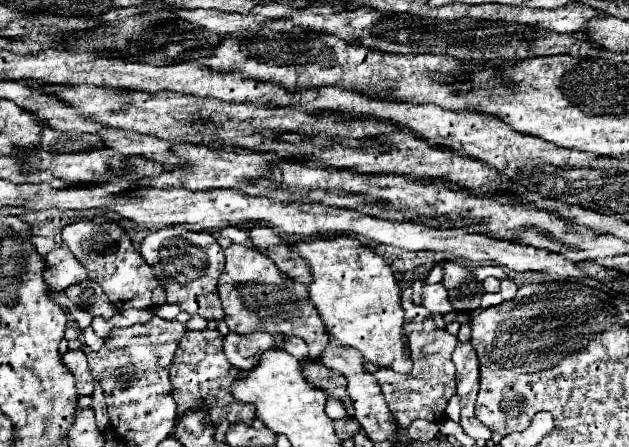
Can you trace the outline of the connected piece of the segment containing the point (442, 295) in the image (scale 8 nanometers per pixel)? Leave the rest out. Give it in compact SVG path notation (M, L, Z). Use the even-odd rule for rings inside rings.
M424 284L422 288L422 304L434 314L448 314L452 312L452 304L450 304L450 296L448 290L444 288L444 284Z

